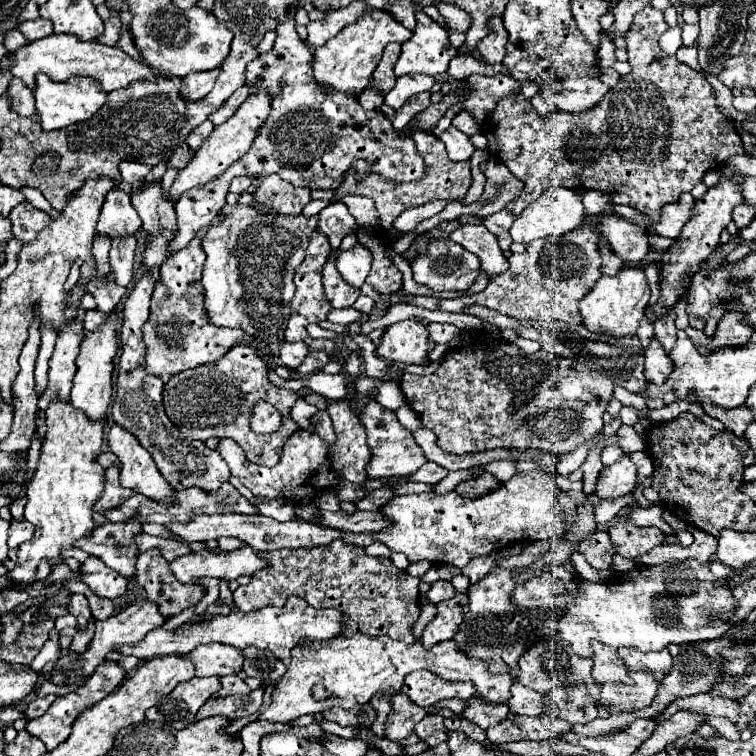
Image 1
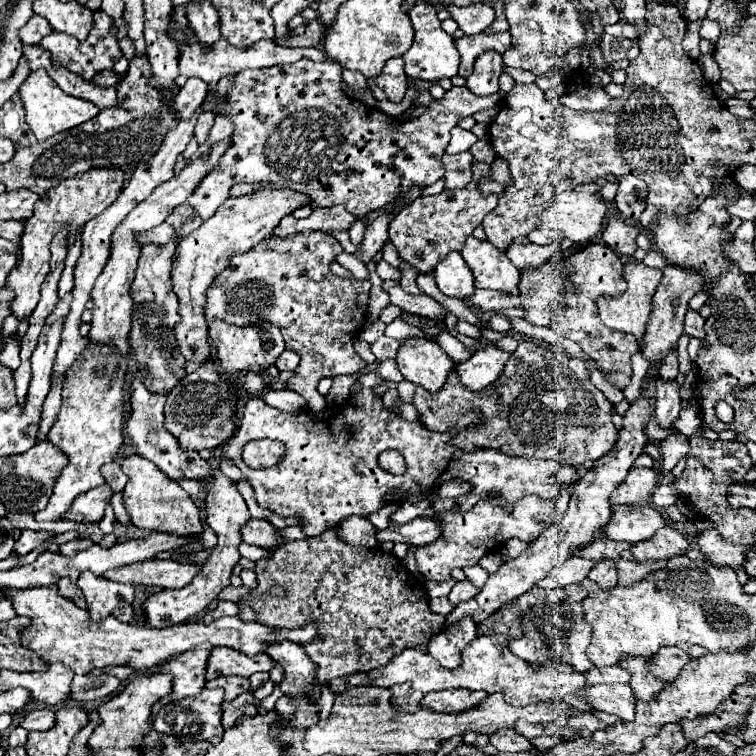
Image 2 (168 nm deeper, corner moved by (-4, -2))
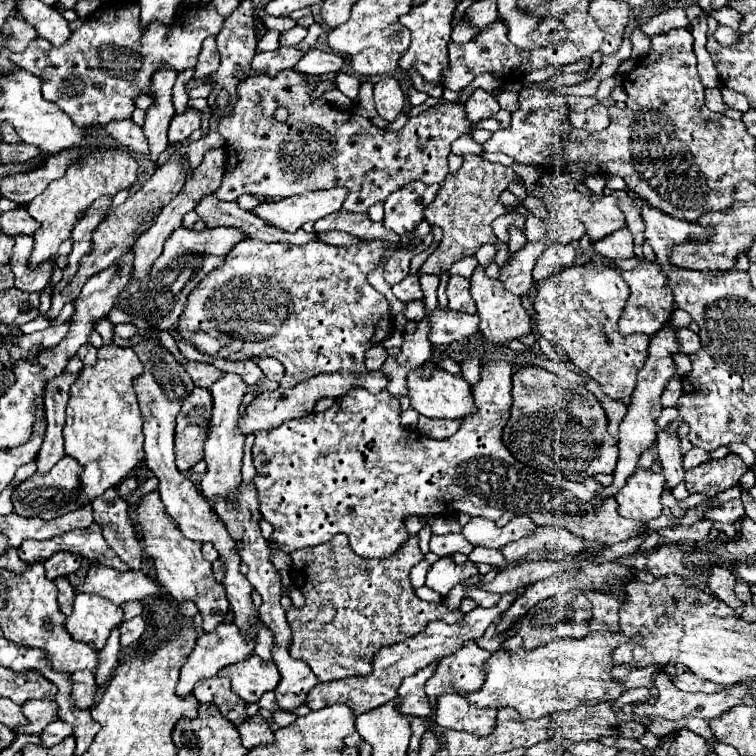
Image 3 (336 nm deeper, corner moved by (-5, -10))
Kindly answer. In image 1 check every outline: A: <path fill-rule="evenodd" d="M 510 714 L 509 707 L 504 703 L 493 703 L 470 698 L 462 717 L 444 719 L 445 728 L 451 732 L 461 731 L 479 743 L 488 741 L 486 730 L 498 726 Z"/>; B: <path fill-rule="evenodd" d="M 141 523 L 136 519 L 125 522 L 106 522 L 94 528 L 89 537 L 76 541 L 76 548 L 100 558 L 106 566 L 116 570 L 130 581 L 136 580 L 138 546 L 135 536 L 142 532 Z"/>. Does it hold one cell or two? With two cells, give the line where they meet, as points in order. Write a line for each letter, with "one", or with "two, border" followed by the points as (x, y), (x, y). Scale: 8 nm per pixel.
A: two, border (461, 717), (473, 721), (485, 731)
B: one

